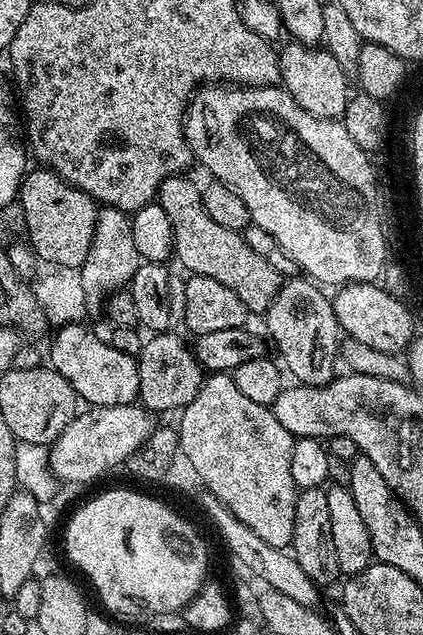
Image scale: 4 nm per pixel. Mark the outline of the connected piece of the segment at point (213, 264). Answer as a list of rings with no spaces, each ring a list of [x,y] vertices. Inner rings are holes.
[[[170,176],[157,187],[156,201],[167,212],[173,233],[173,252],[176,261],[181,261],[180,269],[190,275],[211,276],[226,288],[231,288],[239,300],[243,300],[250,315],[264,315],[275,300],[283,283],[282,274],[267,264],[244,239],[242,231],[223,228],[216,220],[207,216],[201,199],[202,187],[196,186],[189,176]]]

